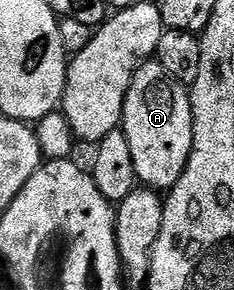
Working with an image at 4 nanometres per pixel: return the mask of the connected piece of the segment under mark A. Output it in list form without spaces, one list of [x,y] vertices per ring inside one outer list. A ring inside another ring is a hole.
[[[155,61],[141,63],[140,68],[134,73],[134,81],[130,85],[130,89],[126,93],[126,101],[124,102],[124,117],[122,120],[122,130],[126,141],[130,141],[130,153],[134,156],[134,173],[137,180],[143,186],[153,188],[161,193],[171,191],[172,187],[180,178],[186,169],[186,165],[190,161],[190,153],[192,152],[192,142],[194,141],[194,129],[192,128],[192,97],[189,88],[183,86],[178,81],[174,81],[170,77],[170,73],[166,73],[166,69],[162,69],[162,65]]]

